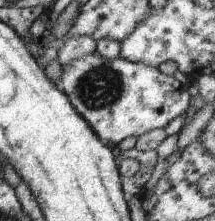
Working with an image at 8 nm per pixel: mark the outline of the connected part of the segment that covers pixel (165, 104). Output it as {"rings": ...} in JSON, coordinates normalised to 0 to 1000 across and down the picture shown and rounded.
{"rings":[[[447,235],[321,281],[293,308],[279,394],[321,439],[340,489],[405,548],[433,597],[479,643],[526,643],[526,652],[553,652],[572,624],[600,615],[647,620],[730,579],[763,584],[795,543],[842,525],[842,511],[865,511],[888,443],[865,385],[847,385],[805,339],[753,335],[735,308],[674,299],[656,281],[619,290],[563,258],[498,271]]]}

